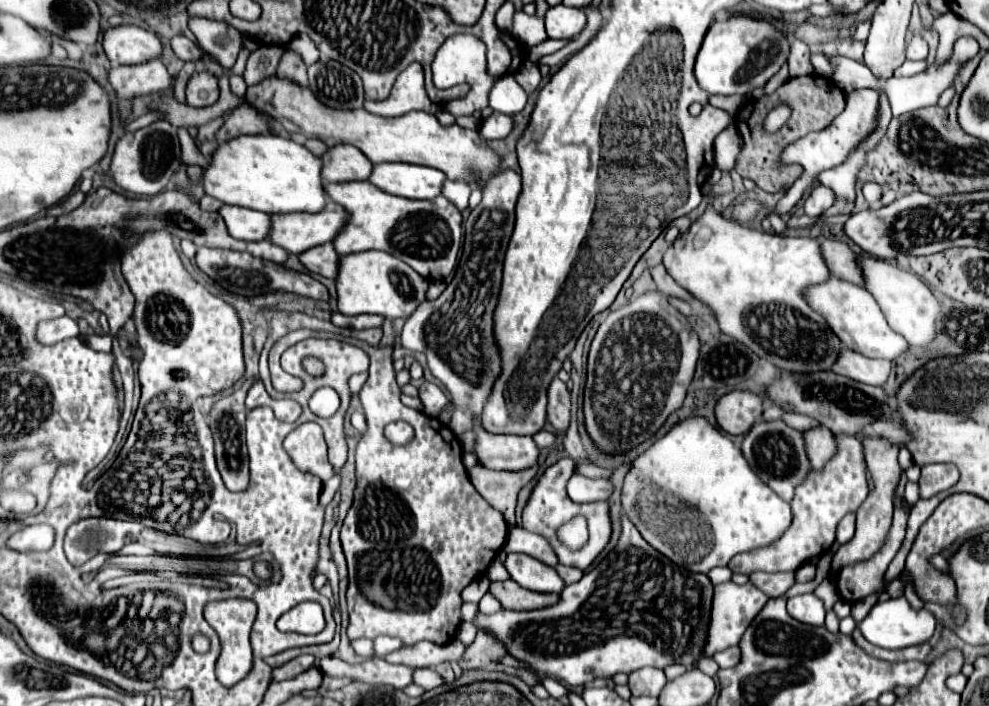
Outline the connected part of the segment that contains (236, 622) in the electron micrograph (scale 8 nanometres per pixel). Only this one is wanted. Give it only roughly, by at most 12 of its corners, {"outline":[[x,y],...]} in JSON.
{"outline":[[250,599],[210,601],[204,619],[218,633],[216,677],[232,687],[252,667]]}

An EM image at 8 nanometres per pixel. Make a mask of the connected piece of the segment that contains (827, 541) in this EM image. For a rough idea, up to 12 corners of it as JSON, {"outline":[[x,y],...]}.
{"outline":[[862,443],[794,489],[790,527],[734,555],[732,573],[794,571],[832,547],[838,521],[868,497]]}

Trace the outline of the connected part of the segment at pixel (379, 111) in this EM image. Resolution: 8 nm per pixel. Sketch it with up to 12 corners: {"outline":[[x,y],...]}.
{"outline":[[410,63],[384,101],[364,101],[382,117],[438,107],[426,97],[424,69]]}

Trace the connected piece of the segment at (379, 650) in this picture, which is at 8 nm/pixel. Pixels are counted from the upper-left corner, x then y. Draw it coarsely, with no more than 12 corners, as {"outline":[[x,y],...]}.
{"outline":[[394,637],[374,639],[374,657],[382,659],[400,647]]}

